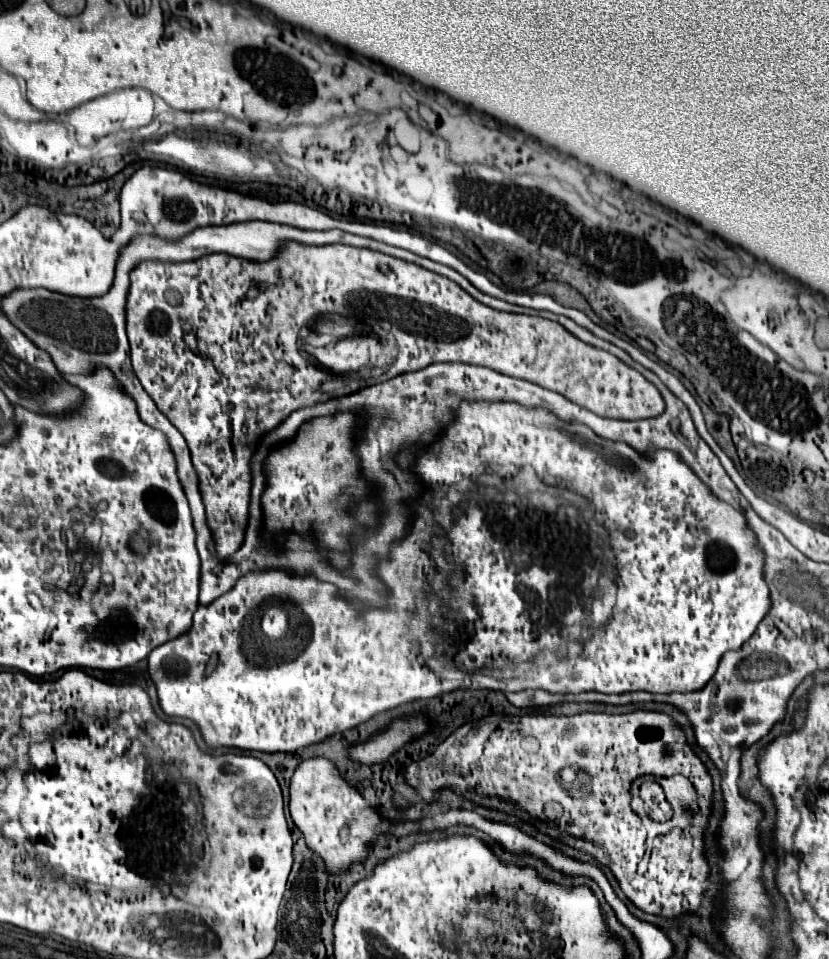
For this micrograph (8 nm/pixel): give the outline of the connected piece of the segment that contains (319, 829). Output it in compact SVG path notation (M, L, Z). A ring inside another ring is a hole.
M325 756L303 760L297 766L289 786L289 810L313 852L319 852L331 872L341 872L355 862L363 862L367 858L367 844L373 842L373 828L391 826L389 820L375 806L369 806L363 794L341 776L337 764ZM341 822L357 822L357 828L341 828Z

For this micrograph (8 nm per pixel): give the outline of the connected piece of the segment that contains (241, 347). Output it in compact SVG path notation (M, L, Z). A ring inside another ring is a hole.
M285 242L279 244L277 254L267 262L253 262L229 254L209 254L191 262L143 260L129 274L127 294L127 336L131 344L133 368L157 408L165 412L165 416L189 444L207 512L207 524L219 558L235 554L245 540L251 498L249 464L261 436L285 422L291 412L335 398L335 394L325 394L319 390L327 380L327 374L321 368L309 372L309 360L303 358L297 344L299 330L315 320L317 314L343 314L343 318L349 322L377 322L385 332L393 334L399 346L391 368L375 368L371 376L367 372L359 372L359 378L345 378L343 392L347 394L369 384L385 382L403 372L421 370L433 362L469 362L493 368L507 376L543 384L545 388L561 392L569 400L583 404L583 408L589 408L599 416L637 420L661 416L665 412L663 396L647 378L611 352L585 344L561 324L537 316L493 310L471 298L453 280L369 248L353 248L347 244L309 246L301 242ZM169 292L177 292L181 300L177 304L169 302ZM185 330L197 334L201 354L193 354L185 346Z

